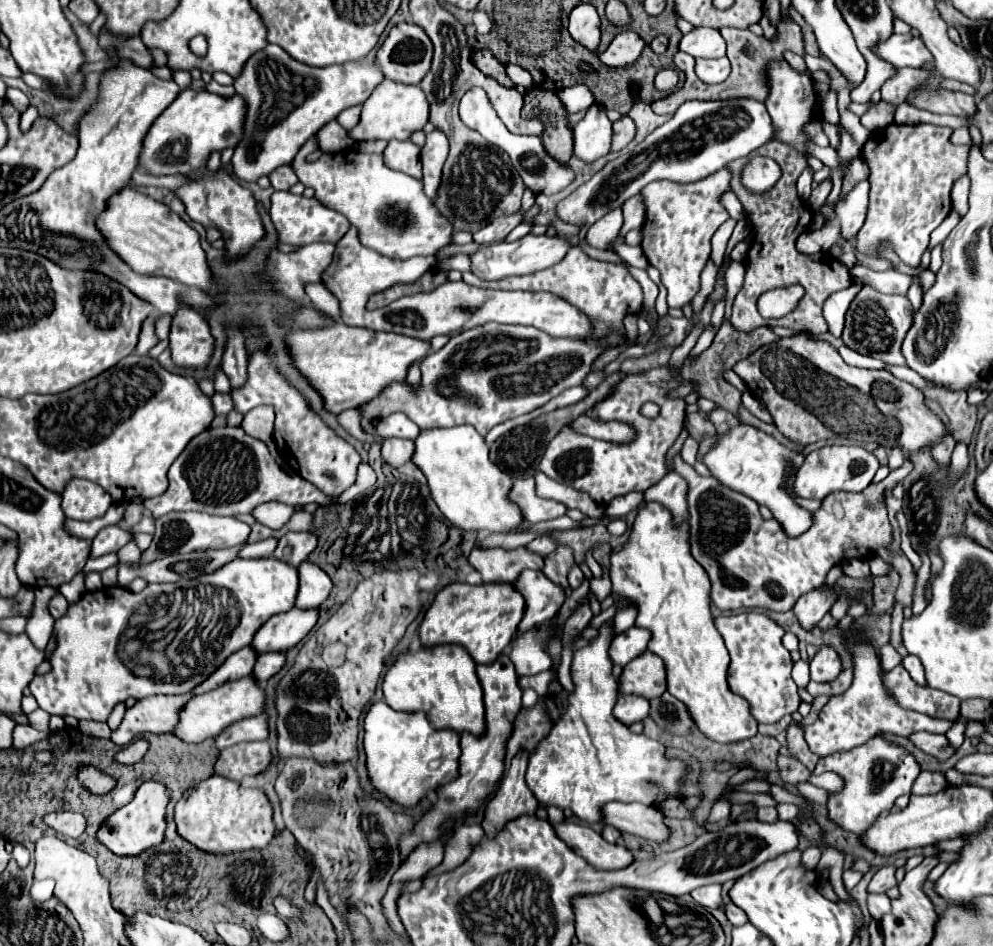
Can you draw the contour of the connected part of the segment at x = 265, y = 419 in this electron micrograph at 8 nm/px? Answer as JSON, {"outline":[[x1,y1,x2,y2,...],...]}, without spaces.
{"outline":[[259,405,259,407,251,409,251,411,243,417,241,427,243,427,251,437,257,437,257,439,264,441,273,457,281,457,272,436,274,421,275,412,273,407,269,407,269,405]]}

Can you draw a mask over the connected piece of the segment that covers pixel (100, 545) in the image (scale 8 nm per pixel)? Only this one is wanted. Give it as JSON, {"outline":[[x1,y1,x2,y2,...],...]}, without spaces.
{"outline":[[105,527,97,533,97,537,93,539,93,549,91,549,91,557,99,557,111,551,119,551,123,545,127,545,129,541,133,541,133,537,123,531,121,527]]}

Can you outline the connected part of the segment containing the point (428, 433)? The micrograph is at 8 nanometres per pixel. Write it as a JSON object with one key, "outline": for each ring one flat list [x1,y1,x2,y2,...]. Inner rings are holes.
{"outline":[[471,425,451,429,423,429,415,439,415,453,411,461,427,477,431,497,443,515,465,531,515,531,523,523,519,507,507,499,511,477,507,477,489,459,489,447]]}

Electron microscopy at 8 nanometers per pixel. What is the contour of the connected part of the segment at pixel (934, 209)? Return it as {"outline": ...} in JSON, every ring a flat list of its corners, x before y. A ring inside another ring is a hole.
{"outline":[[891,123,869,137,869,141,863,145,863,157,867,159,871,169,871,175,869,175,871,203,869,203,865,225,859,231,859,241,857,241,859,253,867,257,879,257,879,247,883,243,889,243,903,263,911,267,919,265,921,255,929,245,929,235,949,215,953,183,959,177,967,175,967,159,969,159,971,145,953,145,949,141,951,133,953,129,949,127,937,127,937,125,925,125,925,123,921,125]]}

